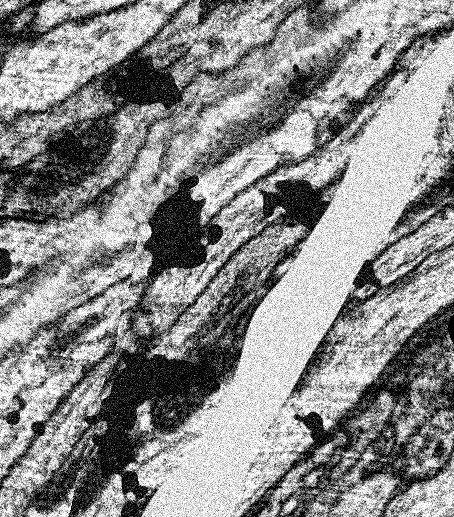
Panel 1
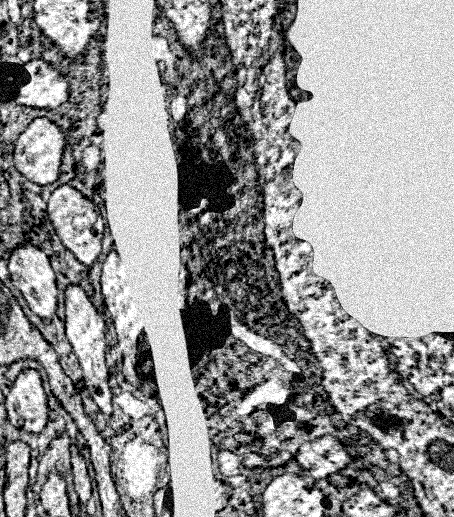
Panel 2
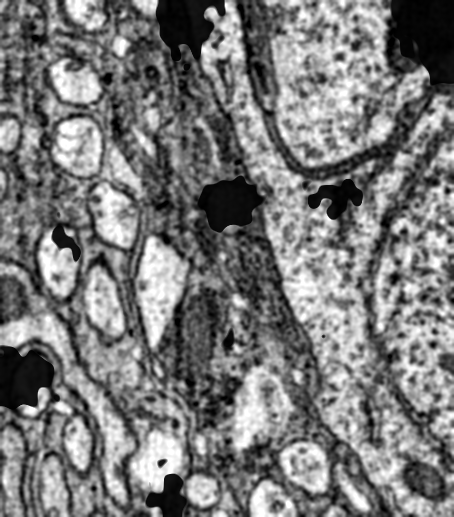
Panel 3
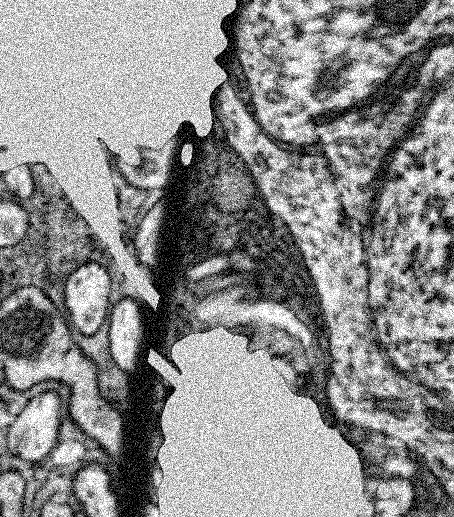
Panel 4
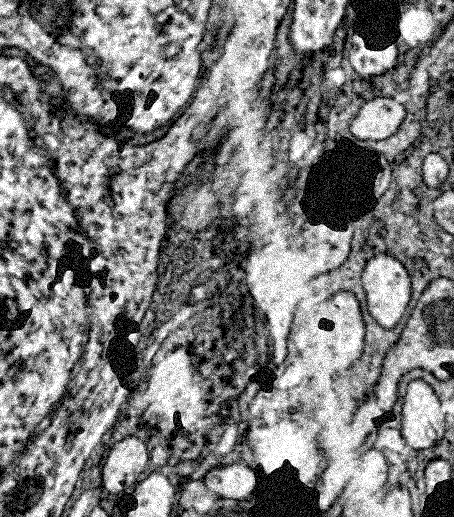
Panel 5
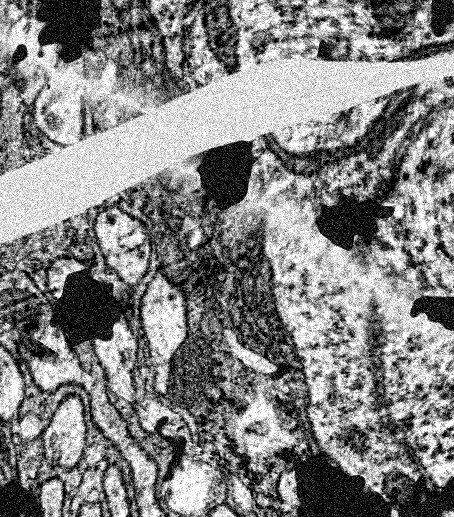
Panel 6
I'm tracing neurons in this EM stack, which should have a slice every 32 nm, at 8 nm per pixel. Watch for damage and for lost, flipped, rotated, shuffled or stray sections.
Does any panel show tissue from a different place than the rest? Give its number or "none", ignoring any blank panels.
1

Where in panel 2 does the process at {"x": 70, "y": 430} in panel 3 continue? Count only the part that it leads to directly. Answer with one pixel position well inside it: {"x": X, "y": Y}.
{"x": 83, "y": 486}

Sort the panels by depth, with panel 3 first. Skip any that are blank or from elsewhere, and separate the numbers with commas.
3, 5, 4, 6, 2

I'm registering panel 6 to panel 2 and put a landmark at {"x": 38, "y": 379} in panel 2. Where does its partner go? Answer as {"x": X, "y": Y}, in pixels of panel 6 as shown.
{"x": 80, "y": 409}

